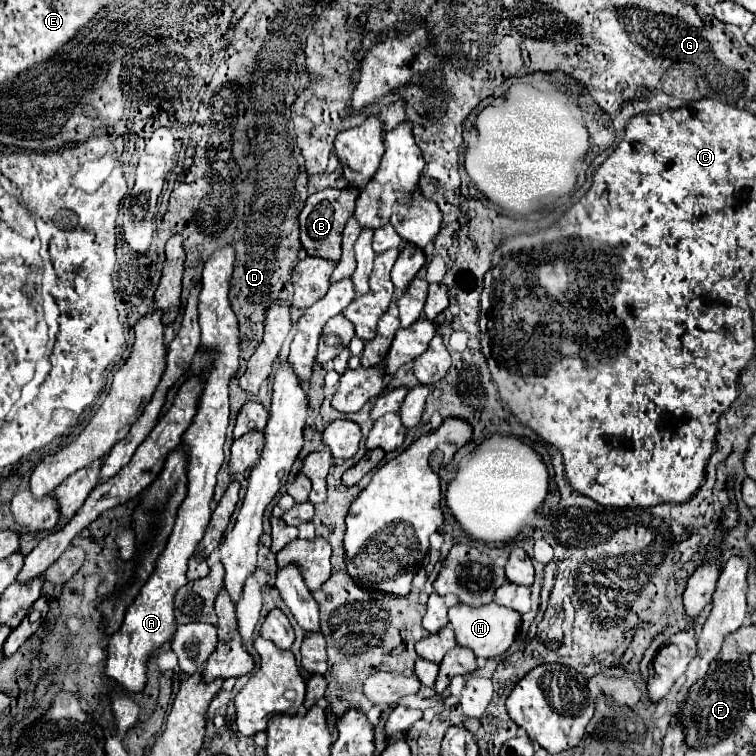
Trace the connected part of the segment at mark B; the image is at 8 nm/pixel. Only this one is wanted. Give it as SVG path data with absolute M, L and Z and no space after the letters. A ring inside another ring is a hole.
M328 188L328 190L312 194L306 200L306 206L300 212L300 242L302 242L304 250L308 252L308 256L328 258L328 260L334 260L334 262L340 260L342 232L344 232L348 218L352 218L352 210L356 208L354 206L356 198L358 198L356 188L344 188L344 190Z

